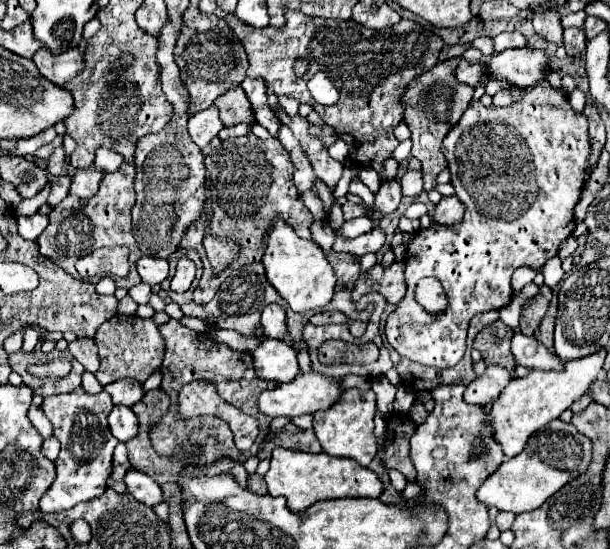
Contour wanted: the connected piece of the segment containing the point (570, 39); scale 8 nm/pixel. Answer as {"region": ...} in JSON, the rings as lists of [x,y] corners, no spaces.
{"region":[[[577,27],[565,29],[565,35],[563,35],[563,47],[565,47],[565,51],[567,51],[569,57],[579,55],[579,53],[585,53],[587,39],[585,39],[583,29],[577,29]]]}

